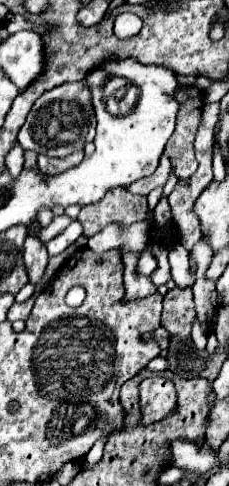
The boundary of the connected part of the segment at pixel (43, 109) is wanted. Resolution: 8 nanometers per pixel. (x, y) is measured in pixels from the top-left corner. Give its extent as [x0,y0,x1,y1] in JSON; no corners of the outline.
[18,82,96,158]

